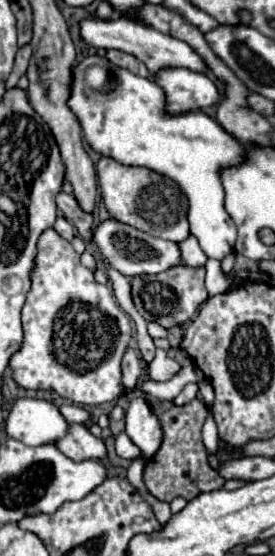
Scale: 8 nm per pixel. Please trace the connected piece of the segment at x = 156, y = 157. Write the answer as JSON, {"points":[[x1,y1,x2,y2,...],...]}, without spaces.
{"points":[[109,66,109,82,101,90,87,84,81,68,75,68,73,76,69,108,77,114,91,148,121,164,145,166,175,180,189,198,191,234,199,240,203,252,217,260,233,254,237,228,223,206,221,172,239,166,245,160,247,146,201,110,169,114,163,88,129,70]]}

